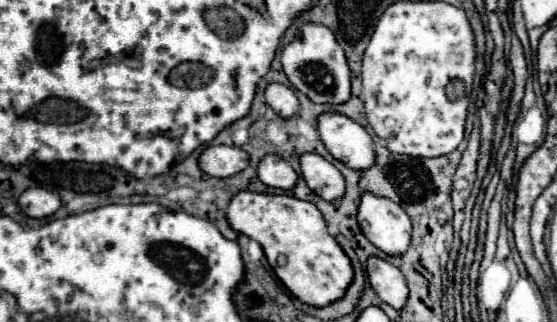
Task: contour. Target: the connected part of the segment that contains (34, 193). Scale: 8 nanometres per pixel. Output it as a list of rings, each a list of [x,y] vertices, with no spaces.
[[[27,188],[19,196],[19,208],[29,218],[47,218],[61,208],[61,200],[43,188]]]

